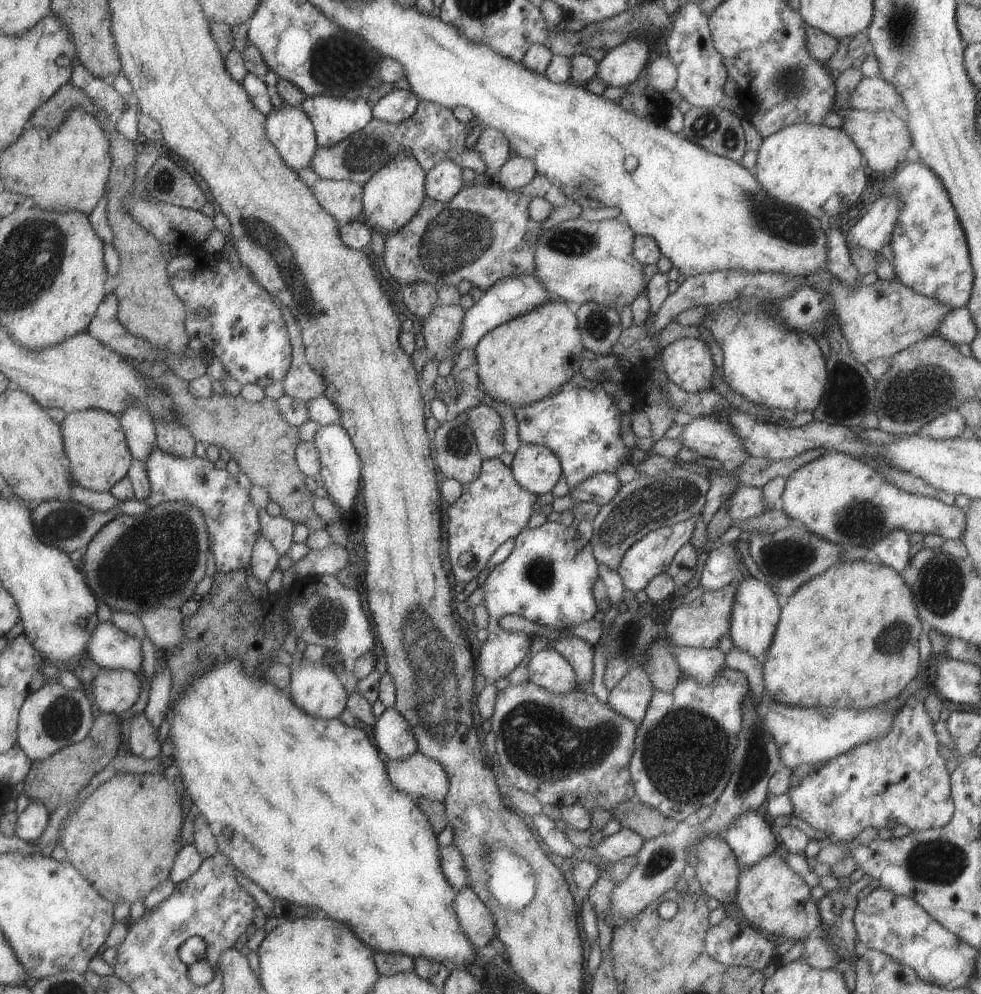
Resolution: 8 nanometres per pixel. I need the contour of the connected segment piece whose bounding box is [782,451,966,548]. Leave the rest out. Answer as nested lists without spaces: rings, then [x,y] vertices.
[[[828,451],[809,463],[791,472],[782,492],[782,510],[785,514],[811,533],[827,542],[843,548],[855,546],[871,547],[873,543],[888,535],[895,529],[901,529],[907,534],[937,534],[945,540],[961,538],[965,528],[965,515],[958,506],[945,505],[933,497],[910,494],[897,486],[885,481],[877,469],[861,462],[845,453]]]

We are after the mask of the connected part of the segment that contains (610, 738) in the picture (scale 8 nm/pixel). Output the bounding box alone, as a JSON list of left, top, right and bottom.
[490,680,637,811]

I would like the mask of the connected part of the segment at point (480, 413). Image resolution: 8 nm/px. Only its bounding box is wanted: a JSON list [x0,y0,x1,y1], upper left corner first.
[463,403,504,458]

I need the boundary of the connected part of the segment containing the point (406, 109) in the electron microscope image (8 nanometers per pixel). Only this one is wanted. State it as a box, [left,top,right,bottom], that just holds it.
[372,89,419,124]

